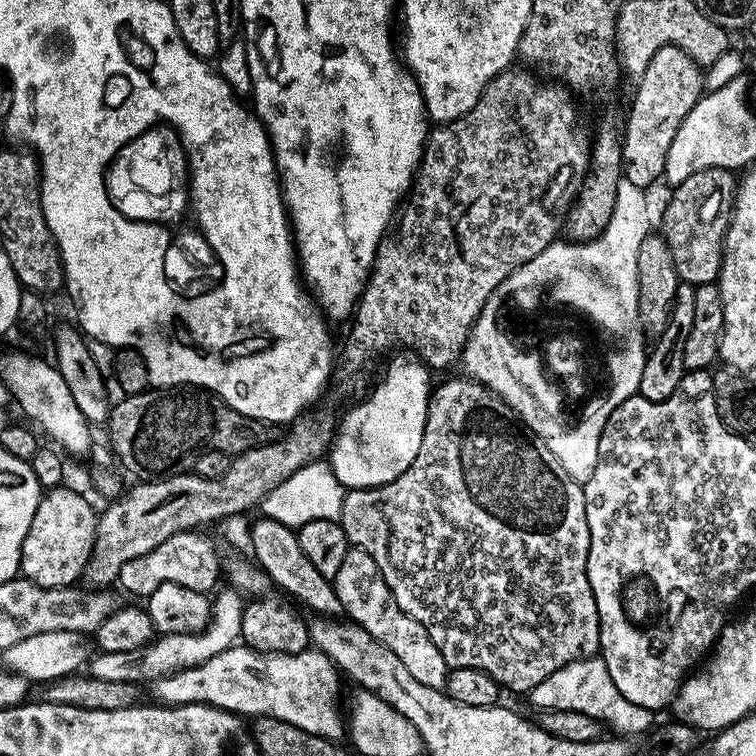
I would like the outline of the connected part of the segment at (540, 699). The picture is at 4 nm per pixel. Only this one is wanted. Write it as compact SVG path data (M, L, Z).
M591 656L588 660L575 660L562 670L554 670L546 682L538 682L530 693L532 704L536 710L574 710L578 714L588 714L608 724L612 728L617 728L617 733L628 734L624 732L640 732L643 728L651 729L653 727L654 713L648 708L634 706L634 702L622 698L618 694L618 686L614 686L614 678L610 678L610 670L606 670L606 662L599 656Z

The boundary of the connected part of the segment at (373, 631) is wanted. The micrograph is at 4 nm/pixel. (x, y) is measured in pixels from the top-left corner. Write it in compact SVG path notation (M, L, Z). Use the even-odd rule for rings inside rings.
M355 546L349 547L346 559L342 562L342 570L338 570L334 583L344 612L355 623L366 629L375 640L394 650L394 654L398 654L398 659L404 663L406 670L410 670L413 678L418 678L418 682L443 689L450 669L446 658L442 658L442 650L438 650L438 646L430 642L430 634L426 634L421 624L414 622L414 618L410 618L398 606L374 558L370 558L366 550Z

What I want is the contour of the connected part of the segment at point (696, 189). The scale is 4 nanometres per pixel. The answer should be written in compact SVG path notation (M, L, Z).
M711 168L698 170L698 174L690 174L686 182L675 185L671 189L672 197L664 208L664 241L670 246L670 254L674 258L674 266L681 281L693 286L697 284L716 284L720 275L722 258L724 257L724 235L732 220L732 208L736 204L738 180L729 169Z

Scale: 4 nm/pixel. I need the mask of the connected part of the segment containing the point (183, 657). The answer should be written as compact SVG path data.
M228 586L225 589L225 592L215 593L212 600L212 616L203 632L160 634L138 650L97 651L96 657L93 660L91 657L90 660L90 674L94 678L102 678L102 682L126 682L134 686L138 684L138 680L145 680L145 682L161 680L163 676L206 662L214 658L214 654L222 654L240 640L242 614L246 603L245 597L235 588Z

